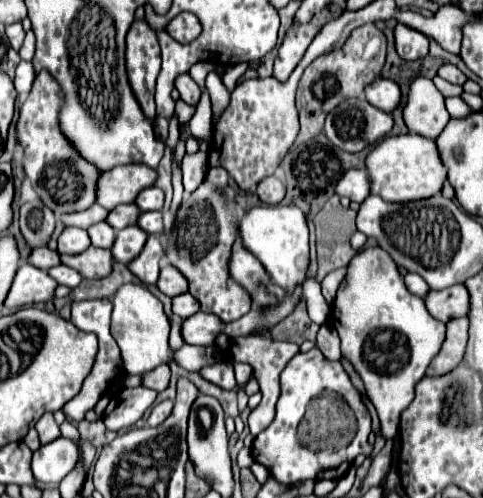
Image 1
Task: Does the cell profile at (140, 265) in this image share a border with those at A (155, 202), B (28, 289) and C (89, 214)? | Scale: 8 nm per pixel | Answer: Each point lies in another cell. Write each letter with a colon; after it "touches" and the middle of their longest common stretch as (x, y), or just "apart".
A: apart
B: apart
C: apart

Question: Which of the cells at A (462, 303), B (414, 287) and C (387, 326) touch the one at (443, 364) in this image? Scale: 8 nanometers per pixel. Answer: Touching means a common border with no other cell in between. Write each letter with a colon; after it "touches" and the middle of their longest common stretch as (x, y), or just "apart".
A: touches (455, 317)
B: apart
C: touches (437, 351)

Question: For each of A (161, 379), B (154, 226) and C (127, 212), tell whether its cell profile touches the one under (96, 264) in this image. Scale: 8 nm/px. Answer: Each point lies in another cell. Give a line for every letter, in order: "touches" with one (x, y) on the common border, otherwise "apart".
A: apart
B: apart
C: apart

